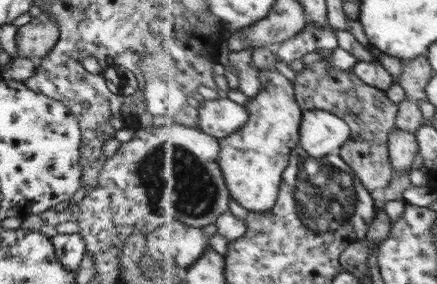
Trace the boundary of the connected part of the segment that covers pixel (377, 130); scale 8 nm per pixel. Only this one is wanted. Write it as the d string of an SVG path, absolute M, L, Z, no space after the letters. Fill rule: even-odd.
M327 61L316 62L305 66L297 73L295 80L298 100L303 109L327 110L342 117L352 127L352 139L343 148L343 156L353 166L370 191L383 189L391 185L396 171L392 164L390 139L398 129L397 118L400 115L400 104L391 101L389 93L379 87L369 85L357 75L355 69L338 70L331 68Z

